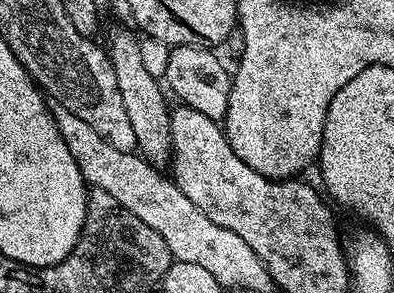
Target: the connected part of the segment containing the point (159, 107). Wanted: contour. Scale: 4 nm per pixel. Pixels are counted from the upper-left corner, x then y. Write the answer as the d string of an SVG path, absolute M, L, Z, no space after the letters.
M128 28L113 29L111 37L105 43L105 51L111 57L113 74L117 74L117 90L121 90L125 114L129 114L129 126L133 126L138 155L163 170L171 162L171 108L160 81L155 80L153 74L148 74L141 62L140 37Z

